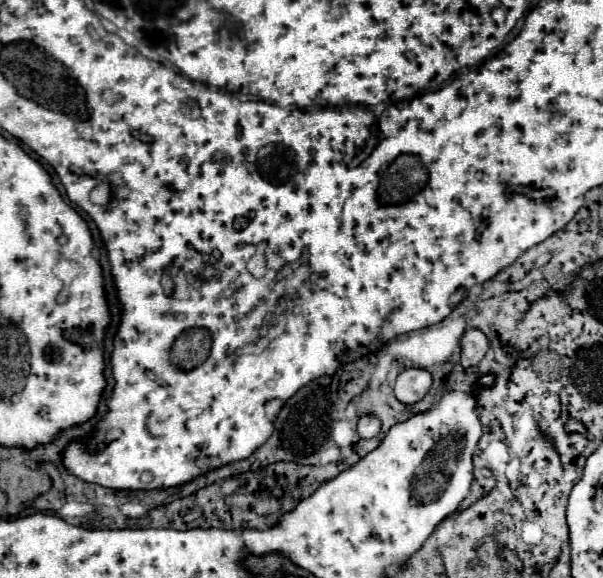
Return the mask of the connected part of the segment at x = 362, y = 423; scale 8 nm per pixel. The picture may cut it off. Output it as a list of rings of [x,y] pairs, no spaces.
[[[362,416],[358,420],[358,434],[362,438],[374,438],[380,434],[380,420],[376,420],[374,416]]]

